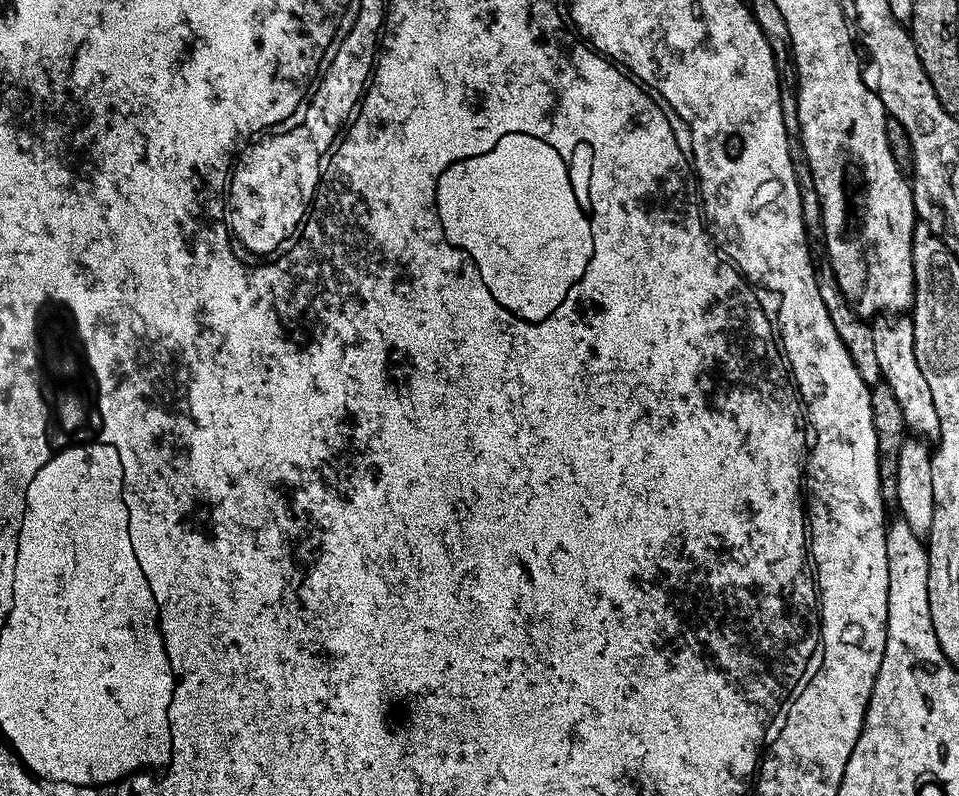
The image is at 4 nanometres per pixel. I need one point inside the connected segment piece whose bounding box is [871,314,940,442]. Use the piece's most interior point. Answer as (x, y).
(893, 333)

